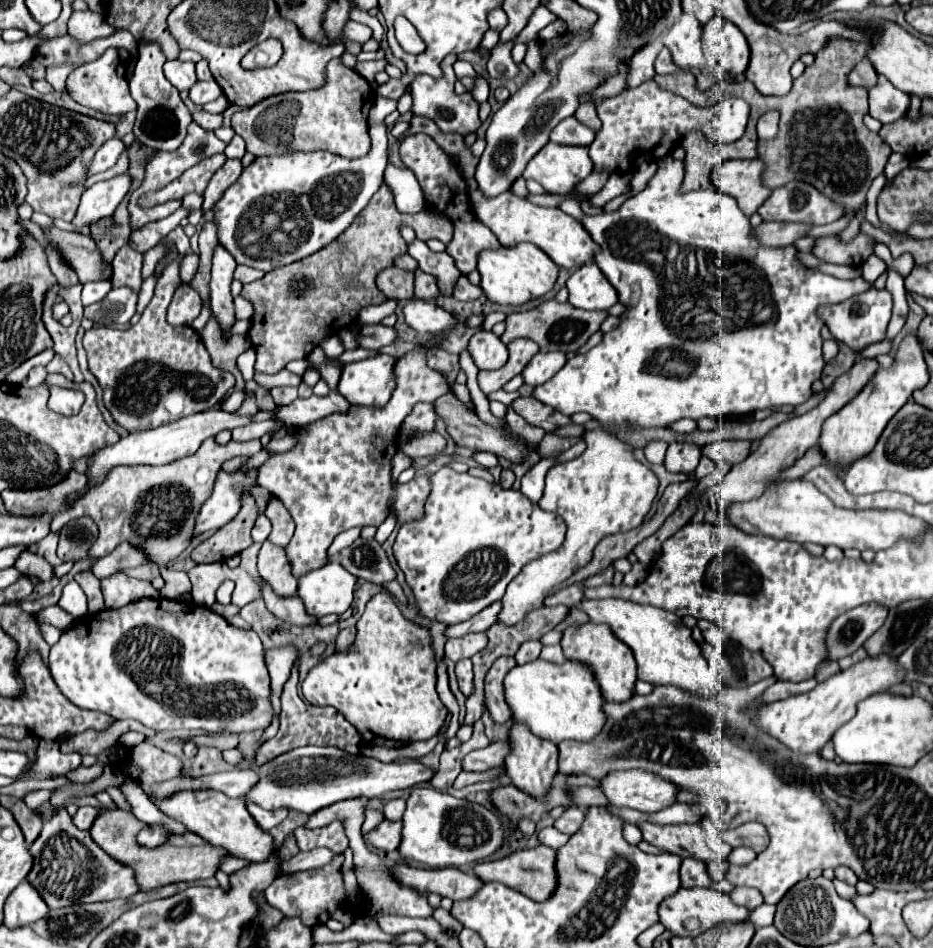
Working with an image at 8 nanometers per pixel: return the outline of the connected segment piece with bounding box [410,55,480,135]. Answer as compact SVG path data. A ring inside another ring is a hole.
M456 55L444 57L444 63L440 65L442 67L442 79L432 79L428 75L420 75L410 83L410 95L414 99L412 115L432 119L444 133L454 131L454 133L460 133L460 135L468 135L468 133L472 133L480 127L478 101L472 95L456 95L454 93L454 83L456 83L456 75L452 71L454 61L456 61Z

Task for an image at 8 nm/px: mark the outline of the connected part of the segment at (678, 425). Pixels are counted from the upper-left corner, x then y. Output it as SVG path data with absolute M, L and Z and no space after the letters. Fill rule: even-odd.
M680 419L676 422L674 422L671 426L671 429L677 433L680 434L688 434L691 433L692 431L696 430L697 423L694 420L691 419Z

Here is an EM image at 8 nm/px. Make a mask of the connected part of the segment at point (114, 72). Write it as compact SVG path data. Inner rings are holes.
M116 47L106 49L96 61L90 61L90 63L78 67L76 71L72 71L66 85L68 85L70 95L76 103L90 107L94 111L100 111L106 115L124 115L124 113L136 109L136 103L128 91L126 55L122 49L116 49Z

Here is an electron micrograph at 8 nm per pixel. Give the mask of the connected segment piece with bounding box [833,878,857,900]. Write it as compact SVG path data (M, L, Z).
M833 879L833 884L835 886L835 889L837 893L845 899L851 900L856 894L856 888L855 886L851 886L845 882L842 882L838 879Z

